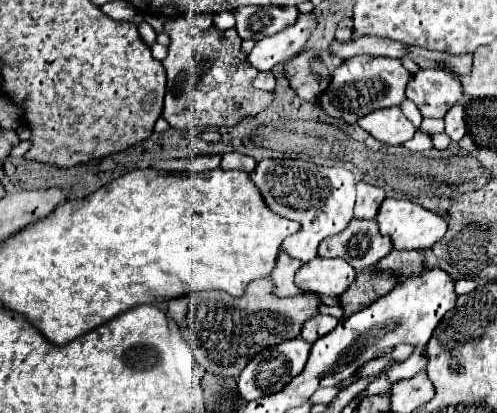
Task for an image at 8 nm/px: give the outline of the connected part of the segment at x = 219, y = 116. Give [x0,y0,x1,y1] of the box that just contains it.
[162,17,272,127]

